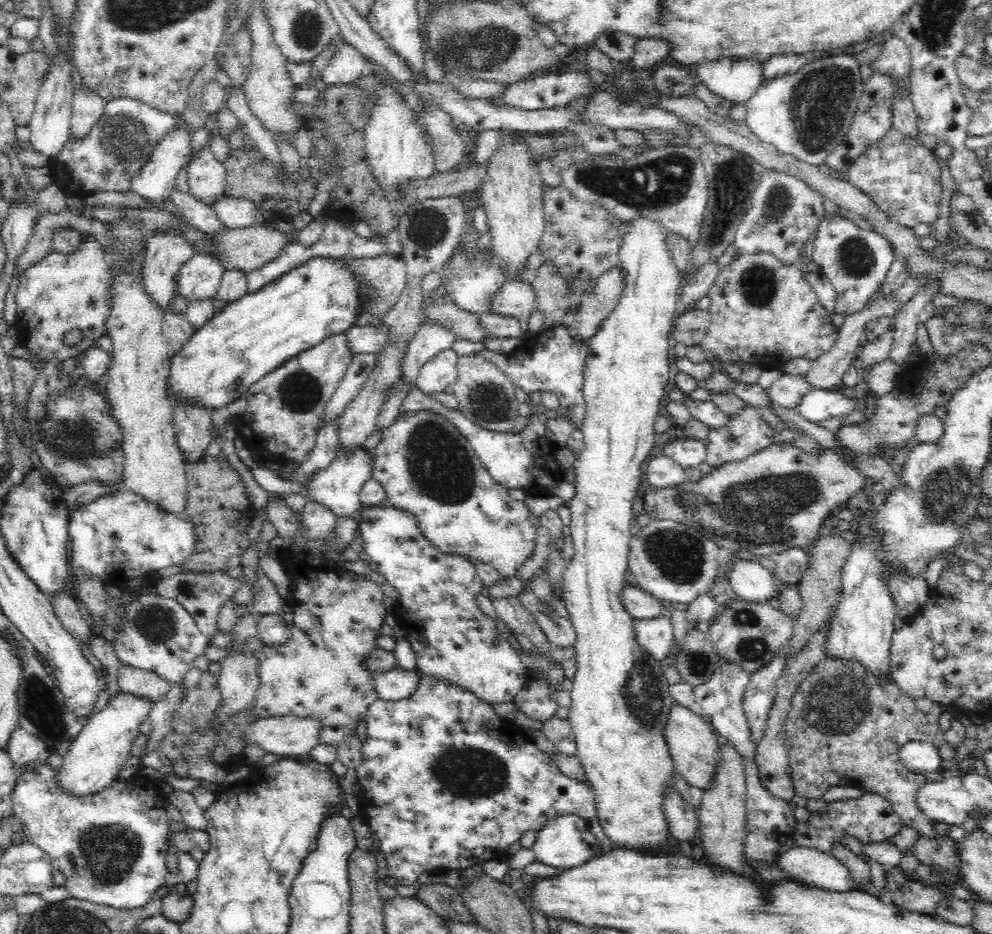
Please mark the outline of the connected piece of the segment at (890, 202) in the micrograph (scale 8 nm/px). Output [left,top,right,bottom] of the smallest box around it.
[848,129,942,227]

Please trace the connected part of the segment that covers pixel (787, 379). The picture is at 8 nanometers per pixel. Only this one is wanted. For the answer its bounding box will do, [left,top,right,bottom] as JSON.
[767,374,812,409]

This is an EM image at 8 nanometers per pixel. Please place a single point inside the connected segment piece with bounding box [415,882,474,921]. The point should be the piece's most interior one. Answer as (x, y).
(445, 900)

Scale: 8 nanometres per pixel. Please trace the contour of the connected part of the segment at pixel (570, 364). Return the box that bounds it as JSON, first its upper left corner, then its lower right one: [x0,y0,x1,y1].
[476,325,589,429]

